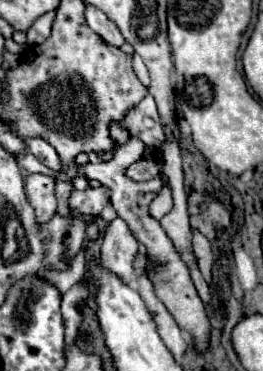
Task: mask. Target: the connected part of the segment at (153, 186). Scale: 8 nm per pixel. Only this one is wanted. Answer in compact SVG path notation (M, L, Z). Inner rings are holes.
M130 137L122 147L120 151L114 153L112 161L108 163L88 163L84 167L80 167L80 175L86 175L88 179L98 179L104 187L110 189L110 201L112 205L116 207L118 215L128 223L130 231L134 233L134 237L146 247L146 253L152 261L152 283L156 287L156 297L166 305L166 309L170 311L170 315L174 317L174 321L178 323L180 329L188 331L190 337L192 337L192 345L198 353L206 353L208 349L208 343L210 343L210 321L208 321L208 315L206 315L206 309L204 309L204 303L200 301L196 289L194 289L194 283L190 279L190 271L186 267L186 263L182 261L180 253L174 249L172 241L168 239L168 235L164 233L164 229L160 227L158 221L154 221L150 215L148 215L148 205L150 201L160 193L160 189L164 187L164 181L162 181L162 175L156 175L154 179L150 181L144 181L144 183L136 183L132 181L130 177L126 177L126 169L144 157L144 141L140 141L138 137Z

